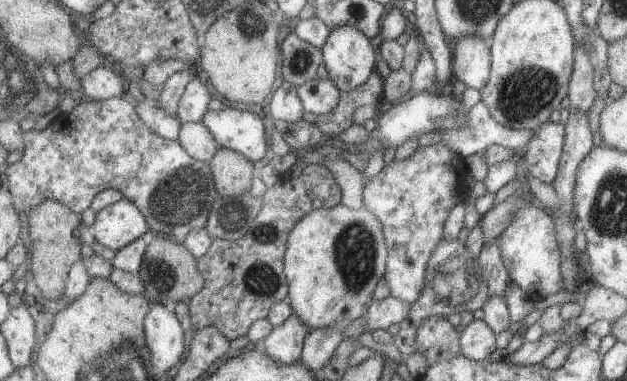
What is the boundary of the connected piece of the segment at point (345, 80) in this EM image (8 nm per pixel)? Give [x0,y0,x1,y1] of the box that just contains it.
[323,26,379,93]

